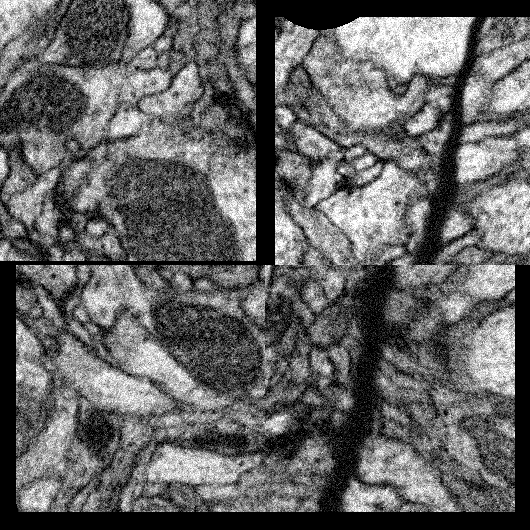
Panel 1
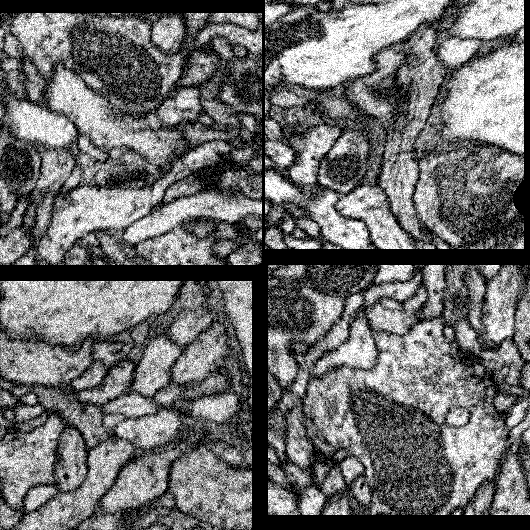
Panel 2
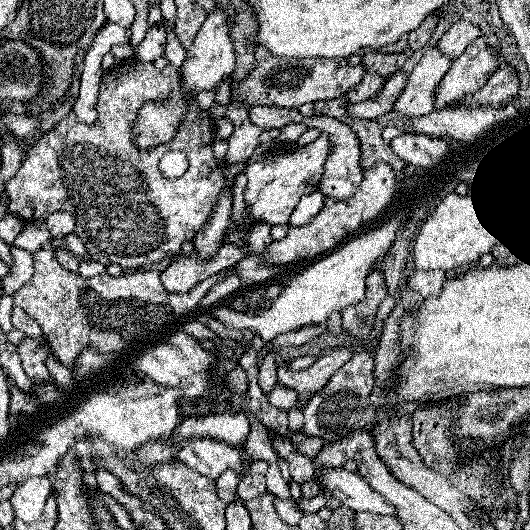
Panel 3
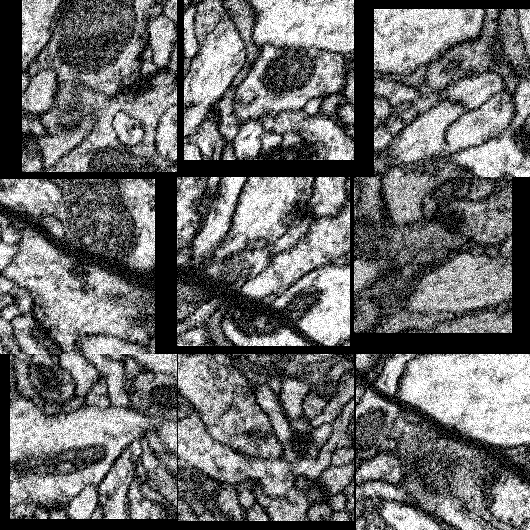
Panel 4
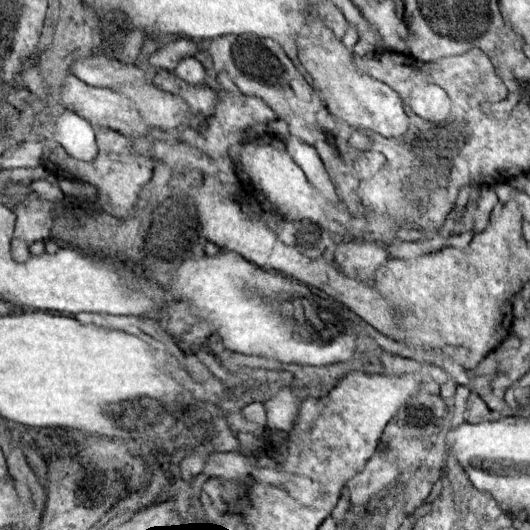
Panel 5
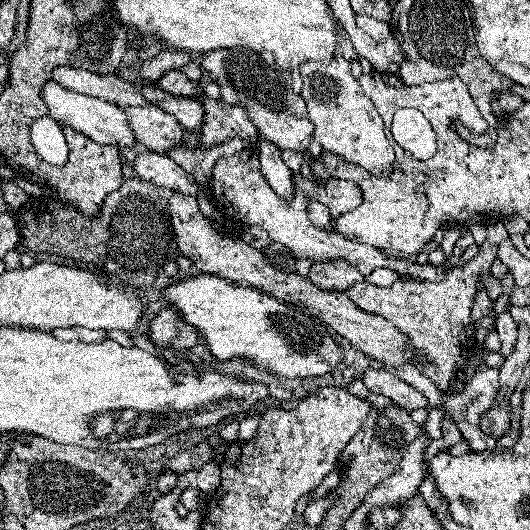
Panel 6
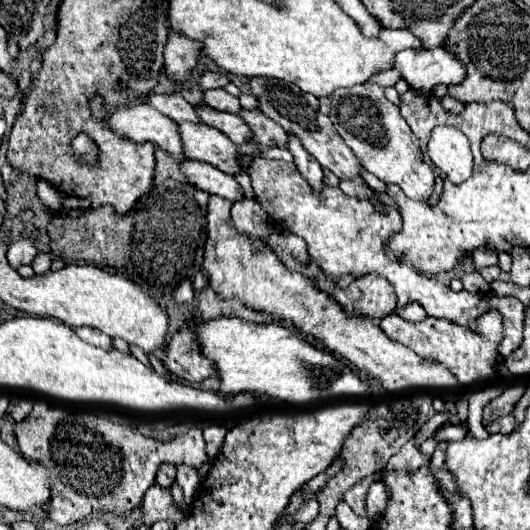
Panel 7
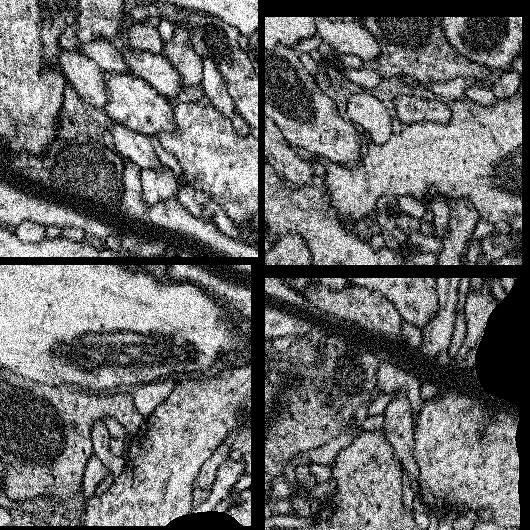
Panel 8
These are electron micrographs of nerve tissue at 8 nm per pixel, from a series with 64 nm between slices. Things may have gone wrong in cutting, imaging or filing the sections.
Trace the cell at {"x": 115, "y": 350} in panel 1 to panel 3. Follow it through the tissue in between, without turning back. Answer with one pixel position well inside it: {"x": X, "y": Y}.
{"x": 171, "y": 359}

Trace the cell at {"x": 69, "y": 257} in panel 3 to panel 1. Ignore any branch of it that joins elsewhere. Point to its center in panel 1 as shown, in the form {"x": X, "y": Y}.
{"x": 154, "y": 282}

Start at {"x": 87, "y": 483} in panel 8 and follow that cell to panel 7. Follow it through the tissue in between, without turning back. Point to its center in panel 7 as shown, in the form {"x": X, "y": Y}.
{"x": 157, "y": 503}

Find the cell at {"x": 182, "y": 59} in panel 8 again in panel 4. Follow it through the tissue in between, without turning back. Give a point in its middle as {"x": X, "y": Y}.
{"x": 330, "y": 195}

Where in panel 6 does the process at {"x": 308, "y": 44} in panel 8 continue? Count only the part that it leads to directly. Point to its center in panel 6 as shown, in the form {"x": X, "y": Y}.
{"x": 344, "y": 47}

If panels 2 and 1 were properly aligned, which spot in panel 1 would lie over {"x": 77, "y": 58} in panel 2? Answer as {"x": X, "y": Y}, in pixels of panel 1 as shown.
{"x": 162, "y": 332}

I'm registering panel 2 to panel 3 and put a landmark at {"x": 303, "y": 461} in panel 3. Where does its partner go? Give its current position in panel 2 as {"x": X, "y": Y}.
{"x": 311, "y": 210}

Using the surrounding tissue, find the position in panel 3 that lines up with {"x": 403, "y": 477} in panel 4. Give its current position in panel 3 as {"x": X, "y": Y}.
{"x": 371, "y": 461}

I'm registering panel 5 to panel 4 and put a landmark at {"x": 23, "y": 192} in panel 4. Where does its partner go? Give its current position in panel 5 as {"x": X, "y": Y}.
{"x": 497, "y": 151}

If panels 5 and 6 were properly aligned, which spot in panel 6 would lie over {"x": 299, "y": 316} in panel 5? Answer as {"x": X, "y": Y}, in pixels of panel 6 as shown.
{"x": 278, "y": 331}

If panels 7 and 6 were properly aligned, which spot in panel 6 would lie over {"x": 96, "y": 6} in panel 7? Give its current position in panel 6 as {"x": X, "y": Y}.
{"x": 54, "y": 5}

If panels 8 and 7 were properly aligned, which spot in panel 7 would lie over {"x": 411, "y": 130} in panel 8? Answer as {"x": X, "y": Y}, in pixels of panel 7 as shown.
{"x": 489, "y": 173}

